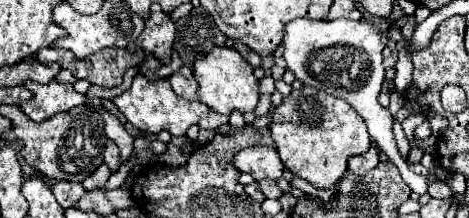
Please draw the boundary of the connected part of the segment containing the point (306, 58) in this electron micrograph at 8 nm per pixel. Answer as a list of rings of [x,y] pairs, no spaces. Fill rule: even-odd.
[[[294,18],[290,24],[286,24],[284,34],[284,60],[286,68],[294,72],[294,76],[314,88],[322,88],[332,96],[344,98],[352,104],[352,108],[366,120],[368,132],[376,146],[396,164],[400,170],[404,182],[410,186],[412,192],[418,192],[420,196],[428,192],[428,176],[418,176],[410,170],[408,162],[400,156],[396,138],[392,132],[392,114],[388,108],[382,108],[378,104],[380,86],[384,82],[384,66],[382,66],[382,50],[386,48],[386,42],[382,36],[366,22],[358,20],[352,22],[348,18],[338,20],[310,20],[310,18]]]

